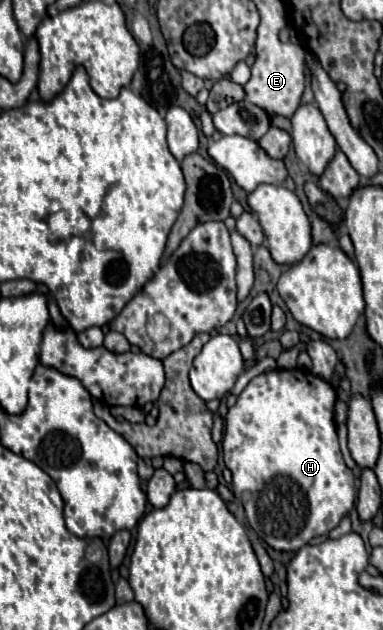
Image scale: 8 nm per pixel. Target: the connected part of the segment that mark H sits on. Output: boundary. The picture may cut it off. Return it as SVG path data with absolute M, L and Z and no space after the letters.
M304 367L272 369L256 375L226 413L222 455L226 467L232 471L232 493L242 503L248 525L272 549L298 551L314 537L332 531L342 515L354 507L354 475L340 453L334 403L334 387L312 371Z

